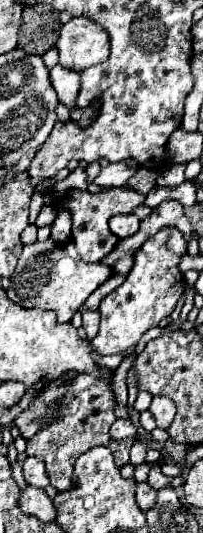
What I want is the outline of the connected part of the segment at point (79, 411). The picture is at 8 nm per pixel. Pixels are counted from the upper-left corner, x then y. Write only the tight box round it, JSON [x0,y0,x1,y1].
[27,373,139,491]

